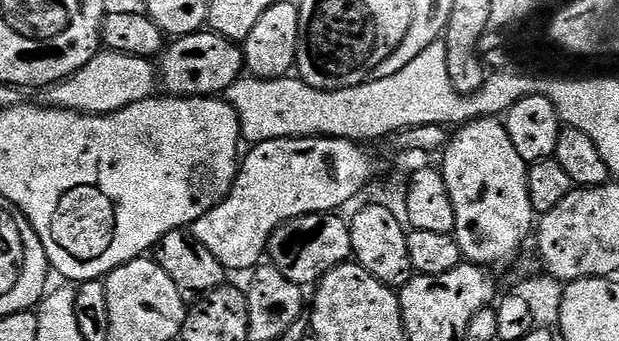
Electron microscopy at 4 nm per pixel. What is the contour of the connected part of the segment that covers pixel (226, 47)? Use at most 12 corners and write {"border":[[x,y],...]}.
{"border":[[211,30],[159,57],[167,95],[219,97],[245,71],[244,49]]}

